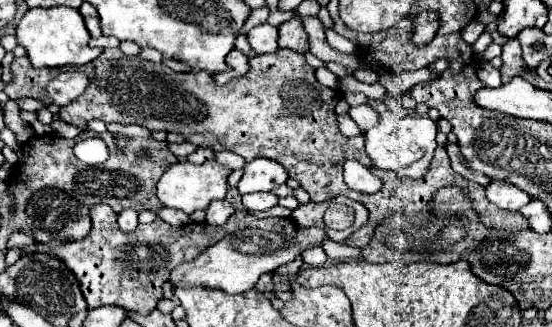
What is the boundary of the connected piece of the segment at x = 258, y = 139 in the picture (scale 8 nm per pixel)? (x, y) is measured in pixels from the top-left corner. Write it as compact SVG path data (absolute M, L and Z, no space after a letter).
M104 49L98 59L82 67L74 67L88 75L88 89L76 97L70 105L70 123L86 129L82 121L100 119L104 123L122 125L142 125L150 131L176 131L182 133L190 143L198 147L218 147L212 151L232 151L246 161L256 157L266 157L280 163L290 177L300 181L300 187L310 195L314 203L330 201L338 195L346 195L366 205L370 211L368 223L362 225L354 235L350 235L344 245L364 247L374 233L374 227L390 217L392 213L404 213L412 219L416 227L422 227L430 213L428 203L432 195L446 185L466 187L472 207L478 211L480 221L486 227L498 227L506 231L526 229L526 221L516 211L496 209L486 195L484 187L464 177L456 175L450 167L450 159L444 147L436 149L428 173L416 181L404 181L392 171L374 169L374 173L384 181L382 191L374 195L362 195L348 189L342 179L342 165L346 159L356 159L362 165L372 167L372 159L364 149L364 137L346 137L338 129L334 107L340 93L320 85L314 77L314 69L306 63L302 53L290 49L278 49L270 55L252 57L250 71L244 77L232 79L218 87L210 73L192 71L176 73L166 65L154 65L142 57L128 57L120 49Z

